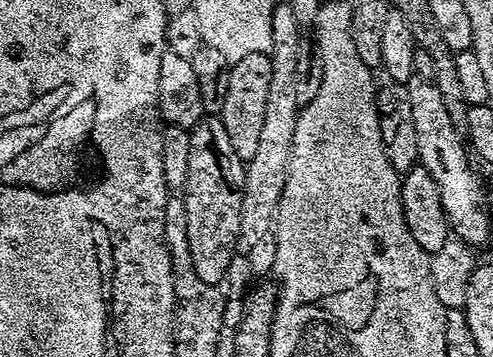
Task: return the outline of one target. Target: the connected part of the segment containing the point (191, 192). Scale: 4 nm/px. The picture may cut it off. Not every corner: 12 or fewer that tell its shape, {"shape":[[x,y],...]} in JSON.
{"shape":[[219,116],[190,130],[190,259],[219,285],[236,253],[246,165]]}

